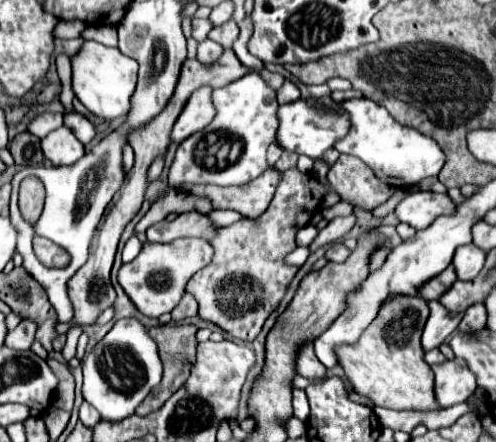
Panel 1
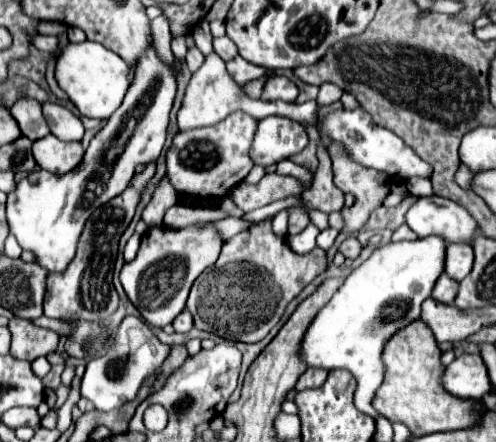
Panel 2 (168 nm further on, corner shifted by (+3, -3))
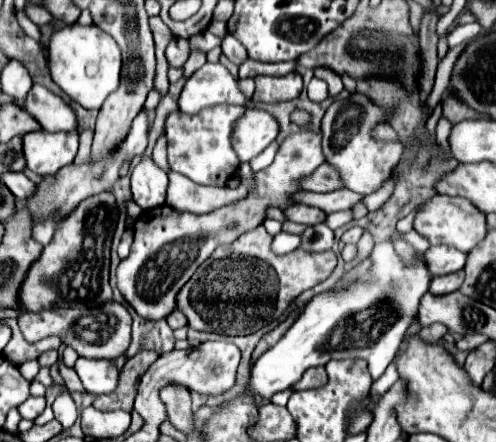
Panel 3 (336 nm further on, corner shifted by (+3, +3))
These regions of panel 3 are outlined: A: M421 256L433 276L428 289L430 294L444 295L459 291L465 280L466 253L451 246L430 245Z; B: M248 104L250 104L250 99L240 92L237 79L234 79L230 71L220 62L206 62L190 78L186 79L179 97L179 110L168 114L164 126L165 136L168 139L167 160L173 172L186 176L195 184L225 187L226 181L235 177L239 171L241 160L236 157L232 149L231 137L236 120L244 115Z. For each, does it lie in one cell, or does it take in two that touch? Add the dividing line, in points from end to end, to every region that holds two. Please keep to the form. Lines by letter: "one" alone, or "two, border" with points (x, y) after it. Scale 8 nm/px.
A: two, border (462, 270), (447, 273), (433, 277)
B: two, border (245, 106), (220, 103), (206, 106), (194, 114), (188, 114), (179, 110)

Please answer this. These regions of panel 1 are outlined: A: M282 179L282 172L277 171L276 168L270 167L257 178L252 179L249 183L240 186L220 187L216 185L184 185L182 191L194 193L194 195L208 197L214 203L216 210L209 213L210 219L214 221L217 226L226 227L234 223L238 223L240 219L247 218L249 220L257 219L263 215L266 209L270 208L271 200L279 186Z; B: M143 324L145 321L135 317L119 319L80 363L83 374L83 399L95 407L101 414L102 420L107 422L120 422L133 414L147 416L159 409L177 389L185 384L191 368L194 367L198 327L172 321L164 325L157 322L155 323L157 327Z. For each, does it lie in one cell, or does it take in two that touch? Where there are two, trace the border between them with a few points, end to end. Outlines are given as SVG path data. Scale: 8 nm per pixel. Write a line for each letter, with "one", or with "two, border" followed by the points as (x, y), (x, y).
A: two, border (216, 210), (233, 209), (242, 217)
B: two, border (149, 325), (148, 334), (156, 345), (163, 371), (160, 381), (135, 408), (135, 413)

